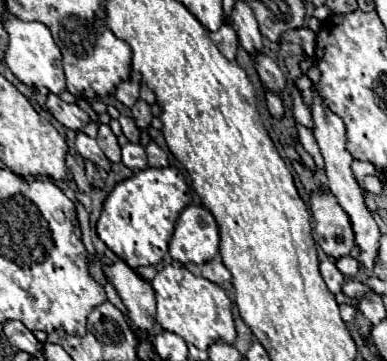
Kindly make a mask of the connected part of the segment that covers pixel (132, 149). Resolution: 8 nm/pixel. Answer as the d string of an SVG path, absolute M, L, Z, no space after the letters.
M125 144L121 148L121 156L123 156L123 164L131 170L143 170L147 168L147 156L145 156L145 148L141 144Z

